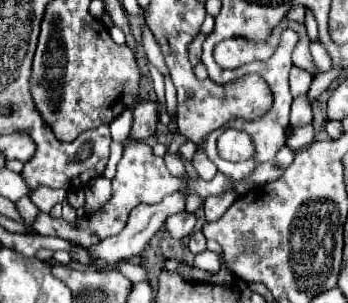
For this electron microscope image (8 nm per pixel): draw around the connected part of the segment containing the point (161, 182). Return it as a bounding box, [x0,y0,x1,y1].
[32,139,184,247]

